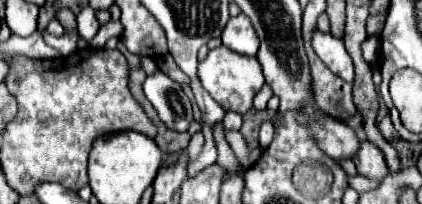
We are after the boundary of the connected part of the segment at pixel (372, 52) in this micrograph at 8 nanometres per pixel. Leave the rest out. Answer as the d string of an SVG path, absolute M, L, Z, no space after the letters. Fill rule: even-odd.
M372 35L368 37L364 43L362 43L362 55L368 63L372 63L378 55L378 49L380 49L380 37L378 35Z

